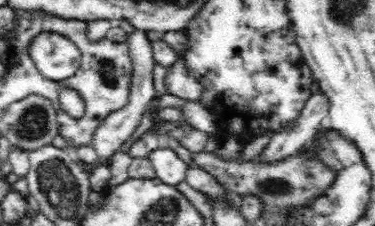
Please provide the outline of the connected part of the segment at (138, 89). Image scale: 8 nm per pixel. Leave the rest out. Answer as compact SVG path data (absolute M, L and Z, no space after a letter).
M135 30L128 35L127 46L129 47L129 55L132 59L132 84L129 90L128 102L120 108L115 110L110 116L102 120L100 126L96 128L92 138L92 146L98 153L97 167L93 171L90 179L90 187L96 192L102 193L105 190L107 182L111 178L111 170L109 169L108 161L112 154L130 140L130 136L136 132L136 128L142 120L144 113L148 111L150 102L155 98L156 91L153 85L152 68L154 68L155 60L153 59L153 42L148 40L148 36L142 30Z

